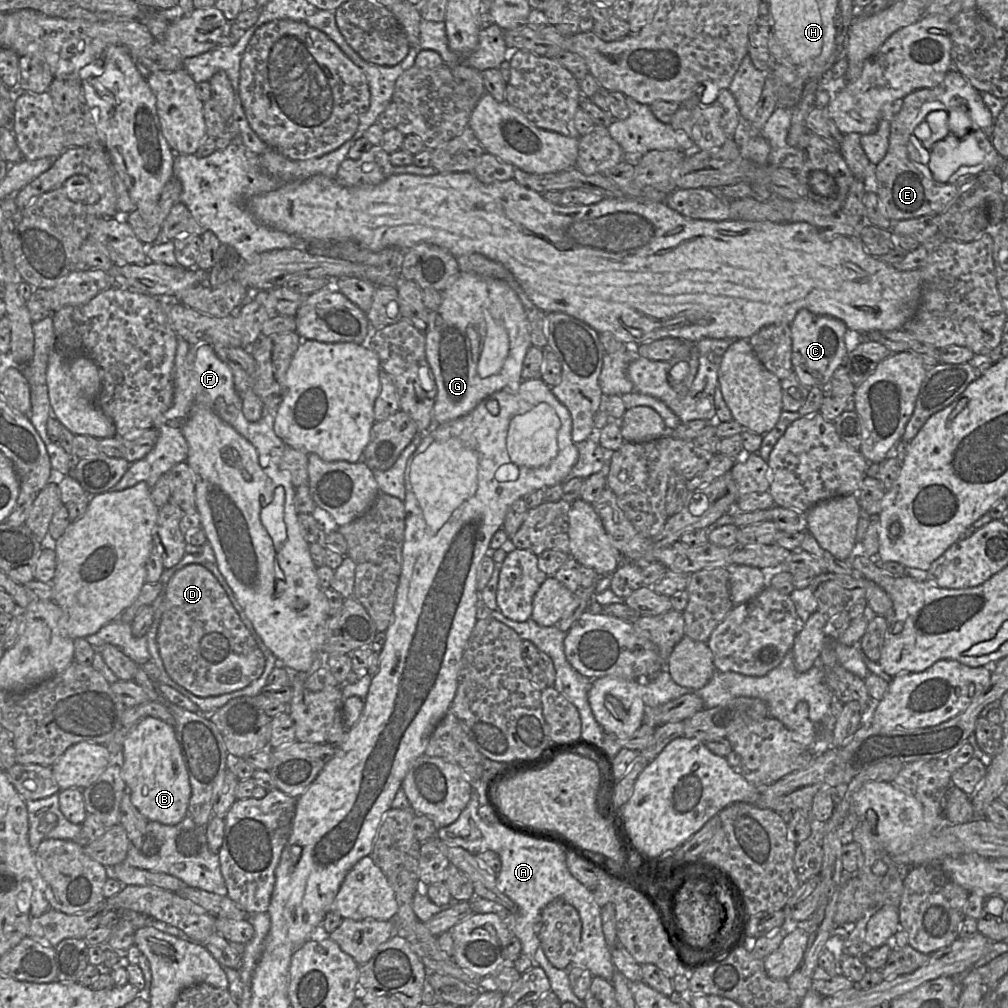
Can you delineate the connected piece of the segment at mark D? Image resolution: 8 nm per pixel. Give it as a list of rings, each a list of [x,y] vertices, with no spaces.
[[[201,564],[186,565],[175,572],[165,586],[157,644],[170,678],[198,697],[243,689],[261,676],[266,663],[225,590]]]

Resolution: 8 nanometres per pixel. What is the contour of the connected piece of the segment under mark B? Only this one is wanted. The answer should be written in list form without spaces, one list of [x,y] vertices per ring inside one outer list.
[[[146,717],[132,727],[123,743],[121,775],[132,804],[149,821],[176,825],[188,815],[191,785],[173,726]]]

